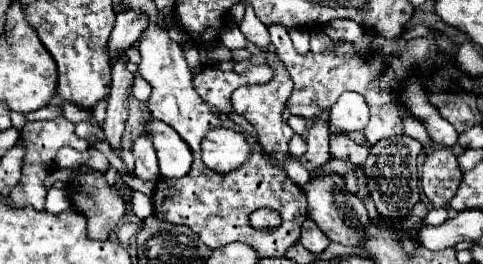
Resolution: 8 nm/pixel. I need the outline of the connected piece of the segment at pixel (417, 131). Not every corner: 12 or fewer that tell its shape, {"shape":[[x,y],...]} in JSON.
{"shape":[[407,115],[403,121],[405,133],[419,139],[423,147],[431,147],[431,137],[417,119]]}

